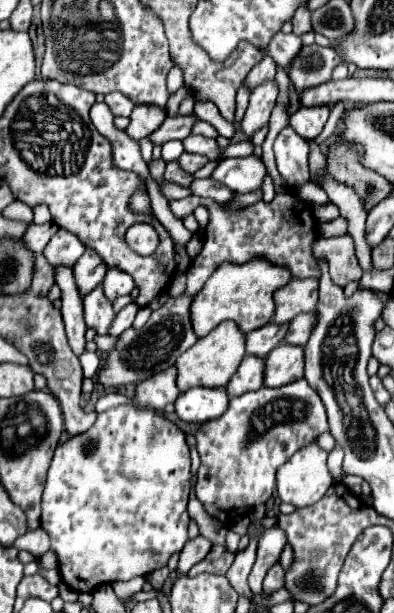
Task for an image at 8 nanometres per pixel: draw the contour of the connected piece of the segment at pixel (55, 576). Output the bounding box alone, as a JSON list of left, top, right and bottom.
[35,556,62,586]

